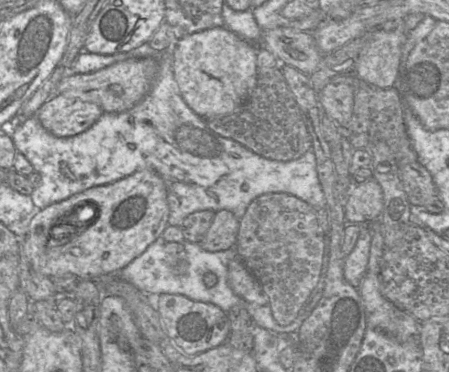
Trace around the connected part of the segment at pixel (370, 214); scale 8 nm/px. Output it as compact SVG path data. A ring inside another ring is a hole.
M374 177L364 183L352 183L345 205L346 223L363 223L380 218L384 197Z

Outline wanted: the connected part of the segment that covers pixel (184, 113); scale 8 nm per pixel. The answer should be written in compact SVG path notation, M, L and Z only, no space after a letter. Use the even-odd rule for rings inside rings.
M146 43L129 52L118 54L83 51L77 56L71 71L81 74L91 73L126 59L145 56L155 56L158 61L158 73L149 92L131 109L121 113L103 113L90 128L71 137L57 137L51 134L43 127L36 115L21 123L13 124L11 138L16 150L28 159L34 171L41 176L41 184L30 195L34 205L39 208L38 210L91 187L110 184L142 169L152 169L165 183L169 205L168 225L170 226L180 227L189 214L201 210L217 212L226 209L240 220L250 203L256 197L266 193L291 194L316 210L326 206L313 149L295 160L276 161L262 157L242 144L213 132L207 125L207 121L197 115L181 96L173 73L172 48L161 53L152 53L150 46Z

